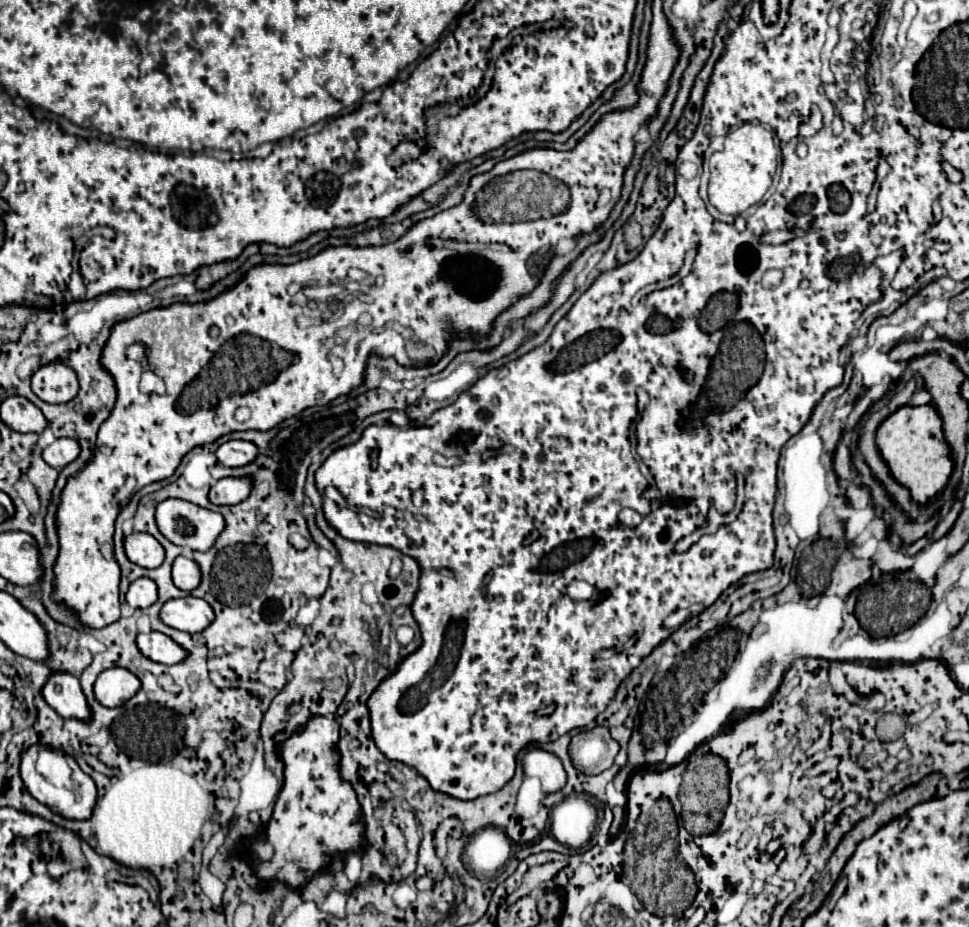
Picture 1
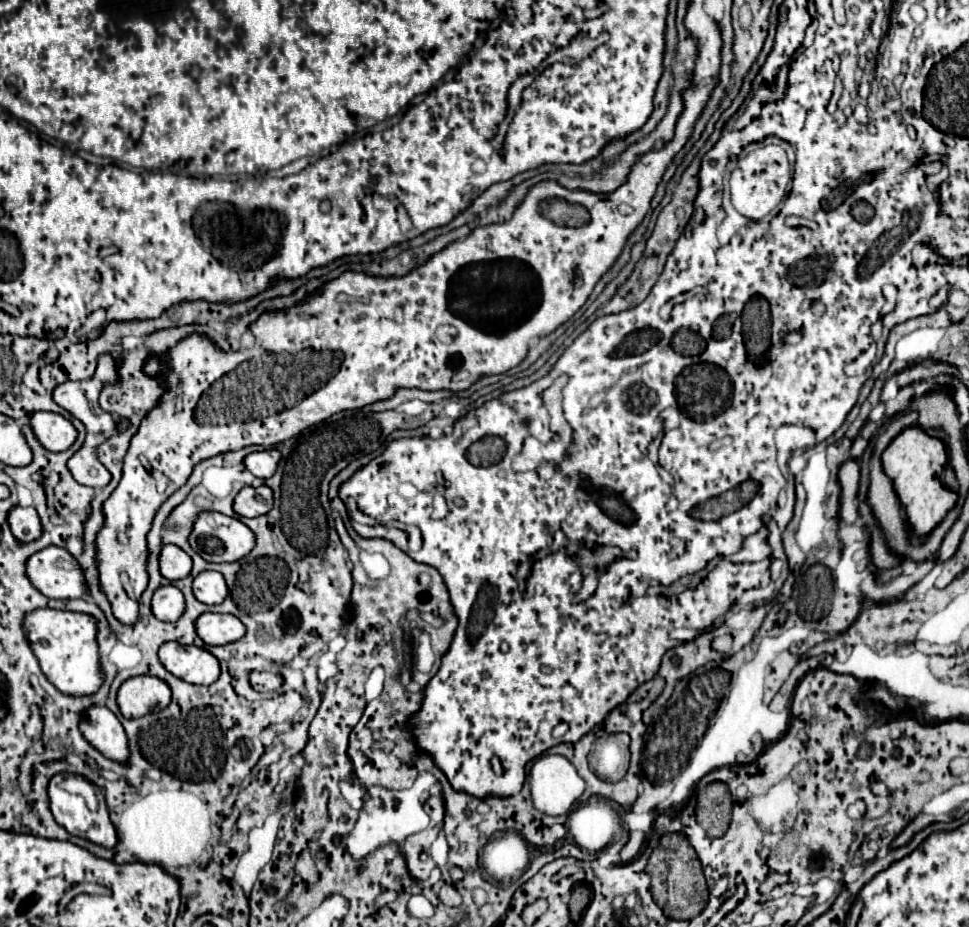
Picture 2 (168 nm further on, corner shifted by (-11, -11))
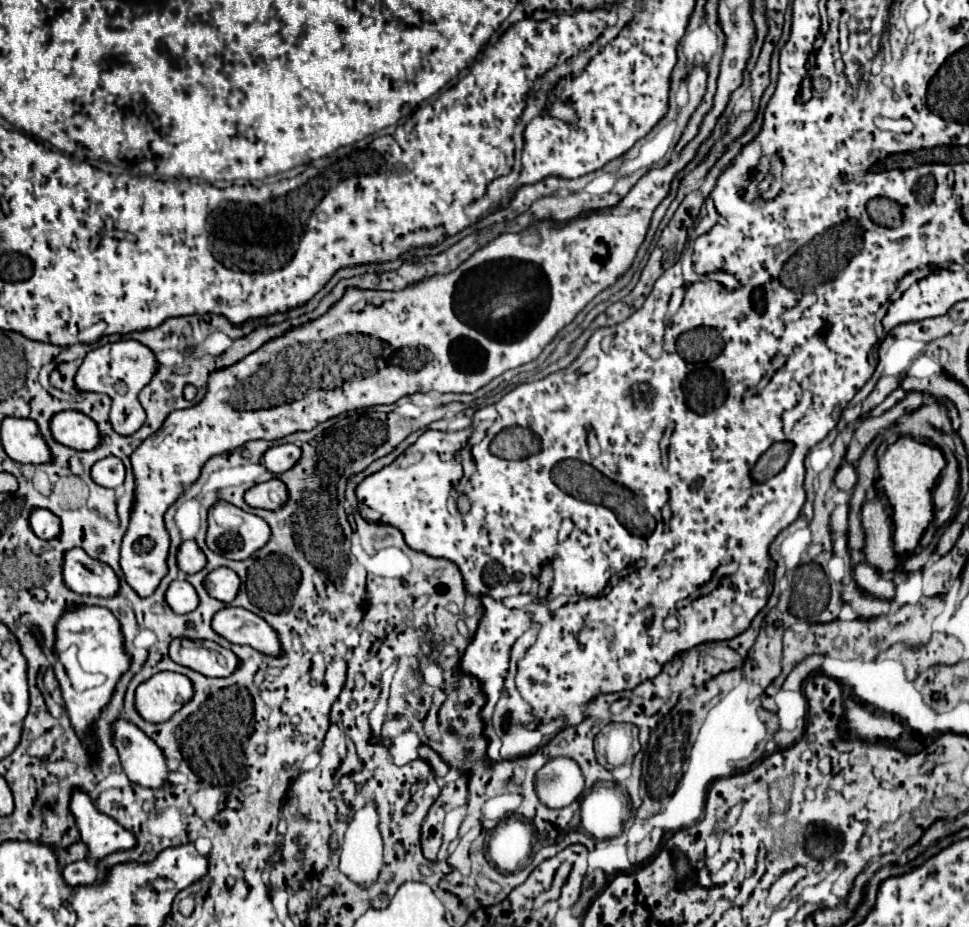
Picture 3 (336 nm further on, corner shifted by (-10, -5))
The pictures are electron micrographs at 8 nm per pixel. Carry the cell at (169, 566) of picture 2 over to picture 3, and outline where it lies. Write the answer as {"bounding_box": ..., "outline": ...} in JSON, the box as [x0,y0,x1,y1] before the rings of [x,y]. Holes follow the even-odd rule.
{"bounding_box":[178,540,206,574],"outline":[[[184,540],[178,550],[178,568],[186,574],[196,574],[206,566],[206,556],[194,540]]]}

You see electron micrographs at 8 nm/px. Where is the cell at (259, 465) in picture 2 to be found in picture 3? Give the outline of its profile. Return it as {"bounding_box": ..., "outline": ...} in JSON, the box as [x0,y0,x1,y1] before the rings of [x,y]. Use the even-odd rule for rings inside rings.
{"bounding_box":[262,444,300,474],"outline":[[[280,444],[280,446],[270,448],[264,454],[262,464],[274,474],[282,474],[288,468],[292,468],[292,464],[296,464],[296,460],[300,460],[300,446],[296,446],[296,444]]]}

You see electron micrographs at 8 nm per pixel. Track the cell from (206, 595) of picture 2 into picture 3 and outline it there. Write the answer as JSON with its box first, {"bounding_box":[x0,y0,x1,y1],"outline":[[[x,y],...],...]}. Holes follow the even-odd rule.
{"bounding_box":[204,568,240,604],"outline":[[[218,568],[218,570],[208,574],[204,584],[206,584],[206,590],[210,596],[228,604],[238,596],[240,576],[230,568]]]}

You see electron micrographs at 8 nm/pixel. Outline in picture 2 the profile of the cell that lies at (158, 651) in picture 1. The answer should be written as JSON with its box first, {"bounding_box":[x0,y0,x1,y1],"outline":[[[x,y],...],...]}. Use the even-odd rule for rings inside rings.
{"bounding_box":[159,642,219,686],"outline":[[[165,642],[159,648],[159,660],[171,674],[189,684],[209,686],[219,678],[217,658],[197,646]]]}

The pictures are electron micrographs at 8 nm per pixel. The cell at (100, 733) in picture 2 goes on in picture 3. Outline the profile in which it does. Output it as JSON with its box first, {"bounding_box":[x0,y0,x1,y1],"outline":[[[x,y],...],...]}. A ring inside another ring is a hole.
{"bounding_box":[114,720,170,788],"outline":[[[116,720],[114,746],[118,748],[124,772],[134,784],[144,788],[164,788],[168,784],[170,770],[166,766],[166,756],[156,742],[132,722]]]}

